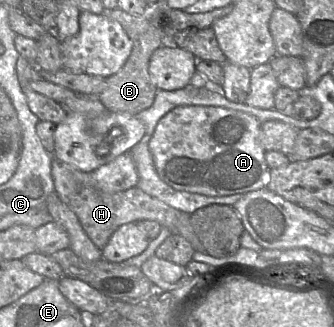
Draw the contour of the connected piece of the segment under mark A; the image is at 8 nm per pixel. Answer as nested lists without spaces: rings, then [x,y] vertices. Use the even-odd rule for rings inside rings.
[[[179,106],[165,114],[149,138],[160,178],[172,188],[205,196],[246,194],[267,186],[269,167],[259,142],[261,122],[253,115],[224,107]]]

